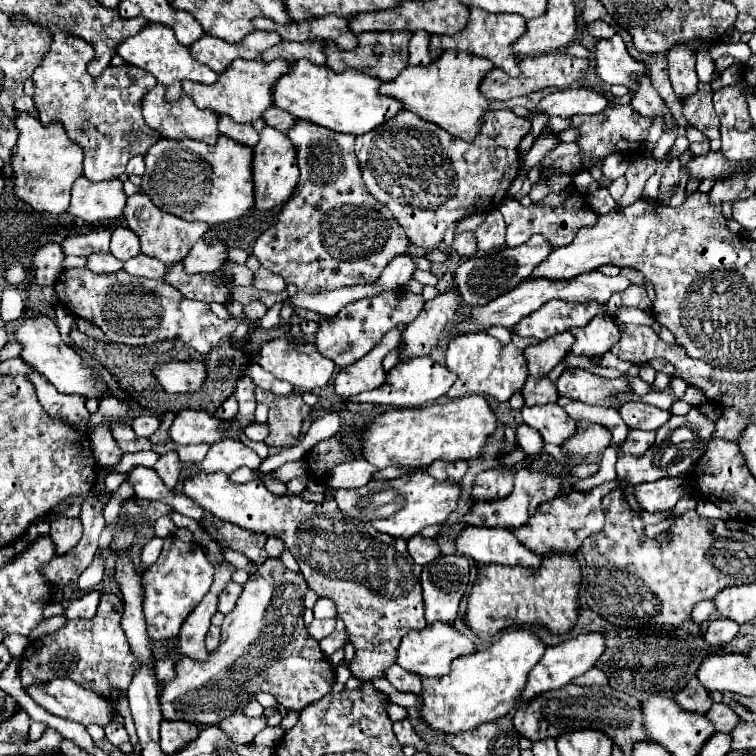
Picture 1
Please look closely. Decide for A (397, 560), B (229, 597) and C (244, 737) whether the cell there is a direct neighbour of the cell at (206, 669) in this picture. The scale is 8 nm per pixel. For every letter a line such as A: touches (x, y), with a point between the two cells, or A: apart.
A: touches (304, 578)
B: touches (236, 601)
C: touches (228, 716)

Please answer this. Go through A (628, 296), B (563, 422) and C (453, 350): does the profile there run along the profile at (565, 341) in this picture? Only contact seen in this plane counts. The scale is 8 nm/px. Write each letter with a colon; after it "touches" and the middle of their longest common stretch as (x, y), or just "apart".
A: apart
B: apart
C: touches (525, 358)

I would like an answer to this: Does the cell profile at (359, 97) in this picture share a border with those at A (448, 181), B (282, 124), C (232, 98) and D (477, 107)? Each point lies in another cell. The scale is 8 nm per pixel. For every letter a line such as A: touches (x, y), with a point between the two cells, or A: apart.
A: touches (381, 124)
B: touches (286, 111)
C: touches (276, 81)
D: touches (389, 96)

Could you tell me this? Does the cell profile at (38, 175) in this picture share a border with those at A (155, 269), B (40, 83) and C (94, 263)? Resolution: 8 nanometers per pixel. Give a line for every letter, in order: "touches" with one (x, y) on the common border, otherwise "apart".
A: apart
B: touches (68, 138)
C: apart

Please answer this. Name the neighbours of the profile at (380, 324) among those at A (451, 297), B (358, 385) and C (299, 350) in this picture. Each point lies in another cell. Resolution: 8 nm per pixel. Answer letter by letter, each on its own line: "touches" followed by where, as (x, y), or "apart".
A: touches (417, 314)
B: touches (375, 346)
C: touches (322, 353)

